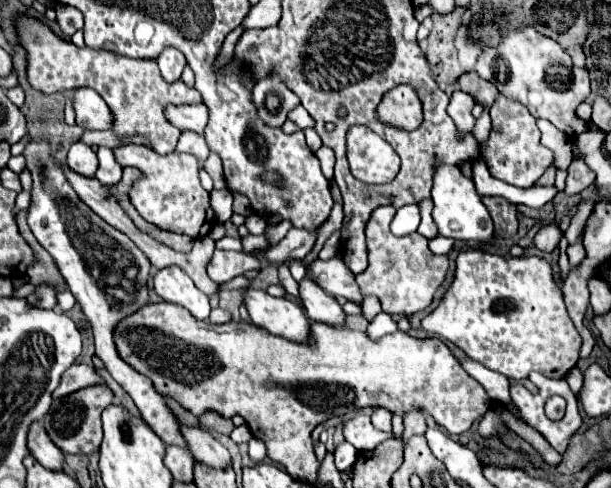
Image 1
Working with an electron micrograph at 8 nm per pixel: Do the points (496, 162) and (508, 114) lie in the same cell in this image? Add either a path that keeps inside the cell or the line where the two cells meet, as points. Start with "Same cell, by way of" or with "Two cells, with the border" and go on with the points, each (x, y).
Same cell, by way of (504, 139)

